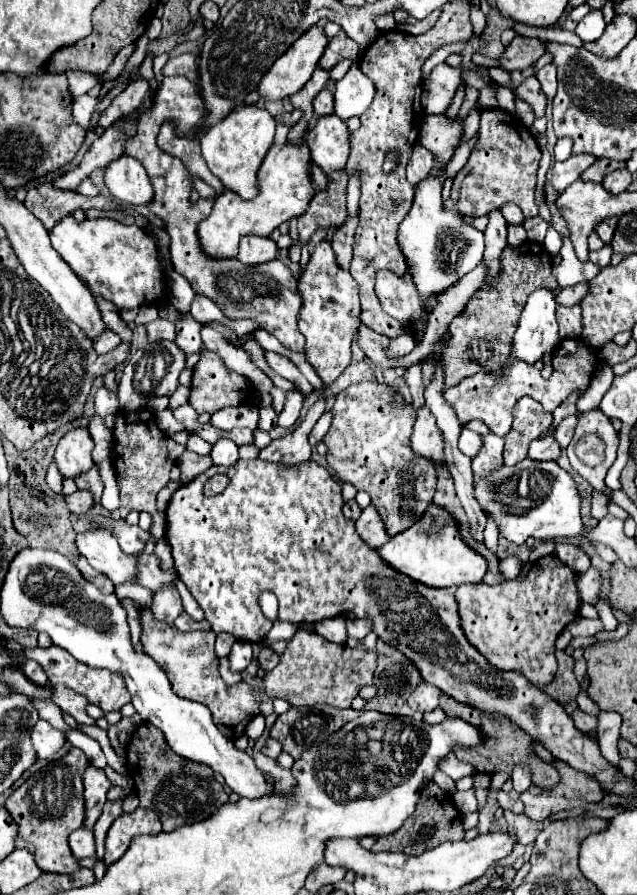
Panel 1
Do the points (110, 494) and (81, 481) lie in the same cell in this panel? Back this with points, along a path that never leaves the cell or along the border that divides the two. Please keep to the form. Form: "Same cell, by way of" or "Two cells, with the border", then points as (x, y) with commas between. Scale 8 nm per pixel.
Two cells, with the border (95, 465), (99, 468), (104, 483), (104, 491), (101, 497), (101, 503)

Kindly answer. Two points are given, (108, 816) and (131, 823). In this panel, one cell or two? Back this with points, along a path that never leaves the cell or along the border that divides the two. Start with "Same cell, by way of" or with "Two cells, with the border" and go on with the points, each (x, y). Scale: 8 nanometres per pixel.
Two cells, with the border (103, 860), (105, 856), (105, 837), (107, 836), (108, 830), (112, 827), (114, 820), (116, 820), (116, 818), (119, 818), (123, 813)

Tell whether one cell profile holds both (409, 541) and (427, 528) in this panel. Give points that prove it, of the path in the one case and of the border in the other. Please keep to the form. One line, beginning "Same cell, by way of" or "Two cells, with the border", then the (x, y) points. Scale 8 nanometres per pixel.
Same cell, by way of (414, 529)

